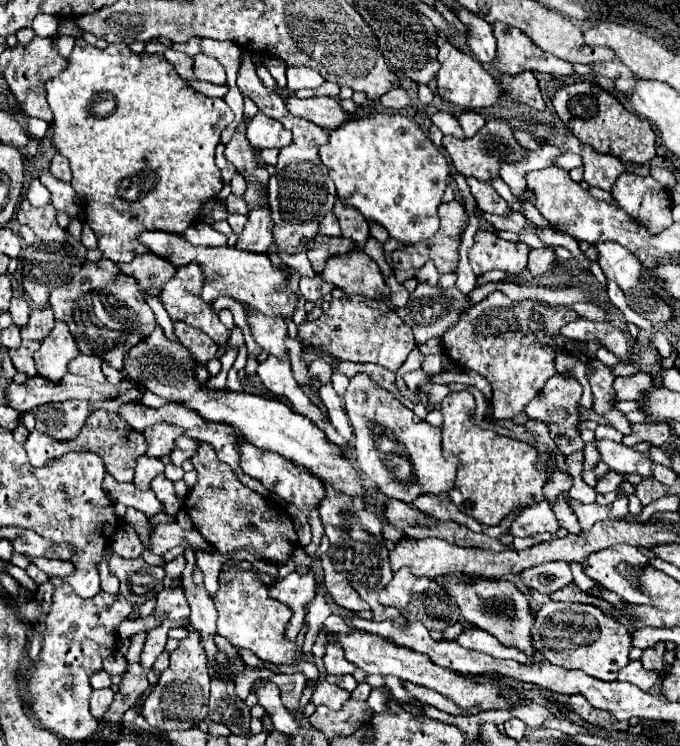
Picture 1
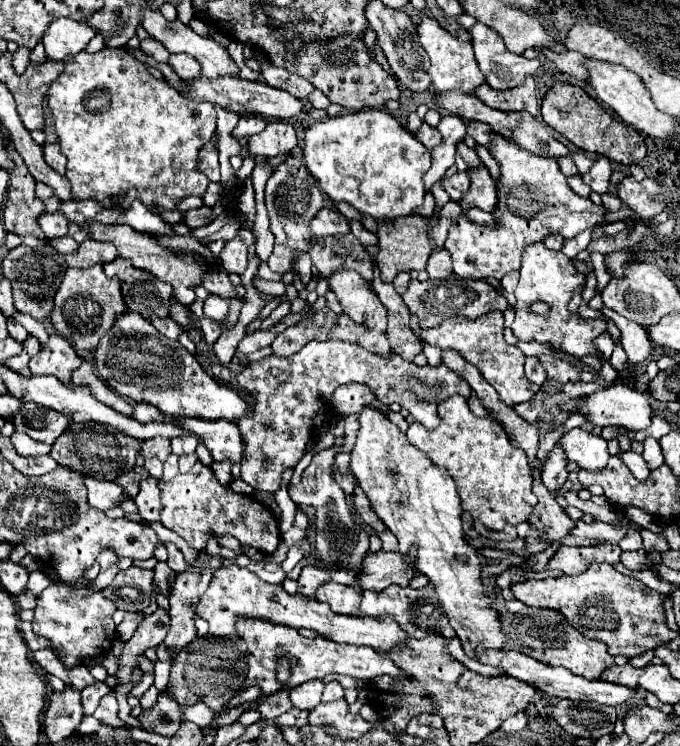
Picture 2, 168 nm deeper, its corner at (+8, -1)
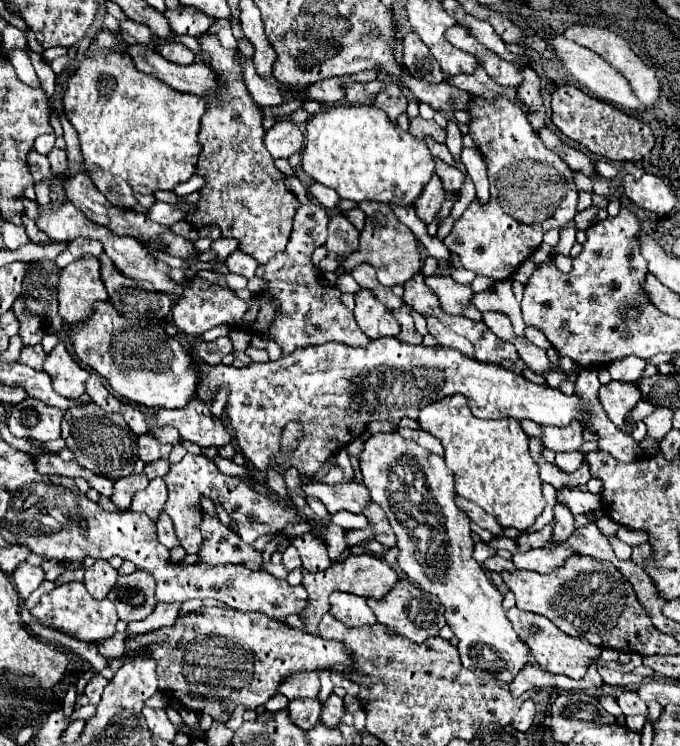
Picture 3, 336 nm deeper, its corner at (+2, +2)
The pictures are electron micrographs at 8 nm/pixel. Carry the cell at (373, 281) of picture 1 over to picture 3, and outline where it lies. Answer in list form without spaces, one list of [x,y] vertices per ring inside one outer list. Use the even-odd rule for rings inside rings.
[[[360,288],[354,294],[354,300],[356,300],[356,308],[354,308],[356,322],[368,338],[396,336],[400,332],[400,324],[396,322],[392,312],[386,310],[386,306],[382,306],[382,302],[374,298],[372,290]]]

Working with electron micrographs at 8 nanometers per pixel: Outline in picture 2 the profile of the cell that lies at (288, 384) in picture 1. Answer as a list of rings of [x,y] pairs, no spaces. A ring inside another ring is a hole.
[[[332,445],[330,449],[320,451],[312,459],[312,463],[304,469],[302,481],[298,485],[288,485],[288,495],[290,495],[290,499],[296,501],[296,505],[312,505],[312,507],[316,507],[314,533],[316,533],[316,551],[320,555],[322,567],[330,573],[332,581],[350,585],[352,577],[356,577],[360,557],[364,557],[364,553],[368,553],[368,533],[354,521],[352,509],[346,503],[344,491],[332,479],[330,465],[332,465],[334,455],[338,451],[340,451],[340,447],[336,447],[336,445]]]

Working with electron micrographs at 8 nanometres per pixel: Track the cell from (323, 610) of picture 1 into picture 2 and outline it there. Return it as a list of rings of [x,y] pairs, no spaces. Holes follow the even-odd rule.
[[[304,569],[298,577],[298,591],[302,591],[306,597],[314,597],[316,595],[316,589],[330,581],[330,575],[324,573],[324,571],[310,571],[310,569]]]

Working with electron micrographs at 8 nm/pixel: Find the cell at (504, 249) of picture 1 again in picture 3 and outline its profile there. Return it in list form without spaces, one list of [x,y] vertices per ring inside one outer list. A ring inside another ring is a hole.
[[[474,98],[470,114],[470,136],[488,164],[490,202],[480,206],[474,200],[454,222],[444,244],[450,252],[460,256],[466,270],[498,282],[510,278],[516,268],[532,256],[542,244],[546,230],[564,228],[574,220],[578,190],[566,162],[542,144],[526,120],[526,114],[510,104],[508,98],[498,98],[494,102]]]

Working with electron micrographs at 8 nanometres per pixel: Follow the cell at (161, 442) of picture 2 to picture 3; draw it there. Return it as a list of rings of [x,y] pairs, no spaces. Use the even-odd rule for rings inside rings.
[[[142,434],[138,436],[138,458],[148,464],[154,462],[158,458],[168,458],[172,446],[170,444],[160,444],[156,438],[152,438],[150,434]]]

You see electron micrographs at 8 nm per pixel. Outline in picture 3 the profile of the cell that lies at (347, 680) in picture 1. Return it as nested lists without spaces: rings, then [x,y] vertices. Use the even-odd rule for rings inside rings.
[[[330,694],[330,698],[326,700],[326,704],[324,704],[322,712],[320,712],[320,722],[322,722],[324,726],[328,726],[328,728],[334,728],[334,726],[340,722],[342,712],[344,712],[344,702],[342,702],[342,698],[336,696],[336,694]]]

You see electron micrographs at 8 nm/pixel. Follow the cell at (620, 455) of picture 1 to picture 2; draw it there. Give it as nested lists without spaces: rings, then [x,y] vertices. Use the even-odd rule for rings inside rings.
[[[572,429],[564,433],[558,441],[564,455],[578,463],[582,469],[602,469],[608,461],[606,441],[594,433],[586,433],[582,429]]]

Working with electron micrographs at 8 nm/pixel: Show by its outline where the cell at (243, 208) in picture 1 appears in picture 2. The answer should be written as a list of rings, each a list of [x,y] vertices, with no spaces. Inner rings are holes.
[[[202,205],[202,207],[198,207],[198,209],[190,209],[190,211],[184,213],[184,225],[190,227],[190,229],[202,227],[202,225],[206,225],[210,219],[212,219],[212,209],[206,207],[206,205]]]

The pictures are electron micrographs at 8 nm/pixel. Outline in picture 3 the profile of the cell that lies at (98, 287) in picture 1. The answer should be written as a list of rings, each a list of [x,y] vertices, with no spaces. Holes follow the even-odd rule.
[[[82,258],[62,270],[58,284],[58,302],[60,316],[68,326],[86,322],[86,318],[94,314],[94,302],[108,302],[98,258]]]

